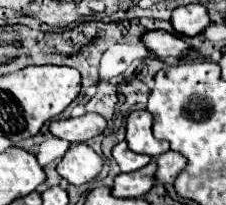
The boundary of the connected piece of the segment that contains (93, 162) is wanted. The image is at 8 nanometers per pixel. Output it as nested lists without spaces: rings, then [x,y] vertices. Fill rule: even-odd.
[[[87,144],[71,146],[57,164],[59,176],[73,186],[81,186],[95,180],[101,168],[103,168],[103,158]]]

